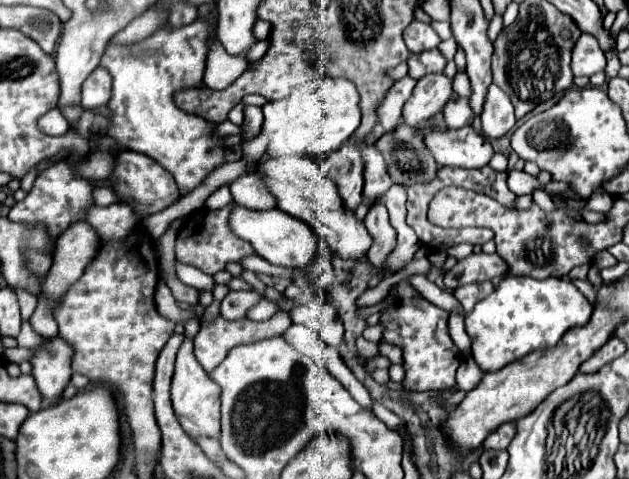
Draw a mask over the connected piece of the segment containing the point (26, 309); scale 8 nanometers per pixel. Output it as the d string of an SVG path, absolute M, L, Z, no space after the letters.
M17 290L17 296L19 296L19 304L21 304L21 318L27 322L37 308L37 298L25 290Z

